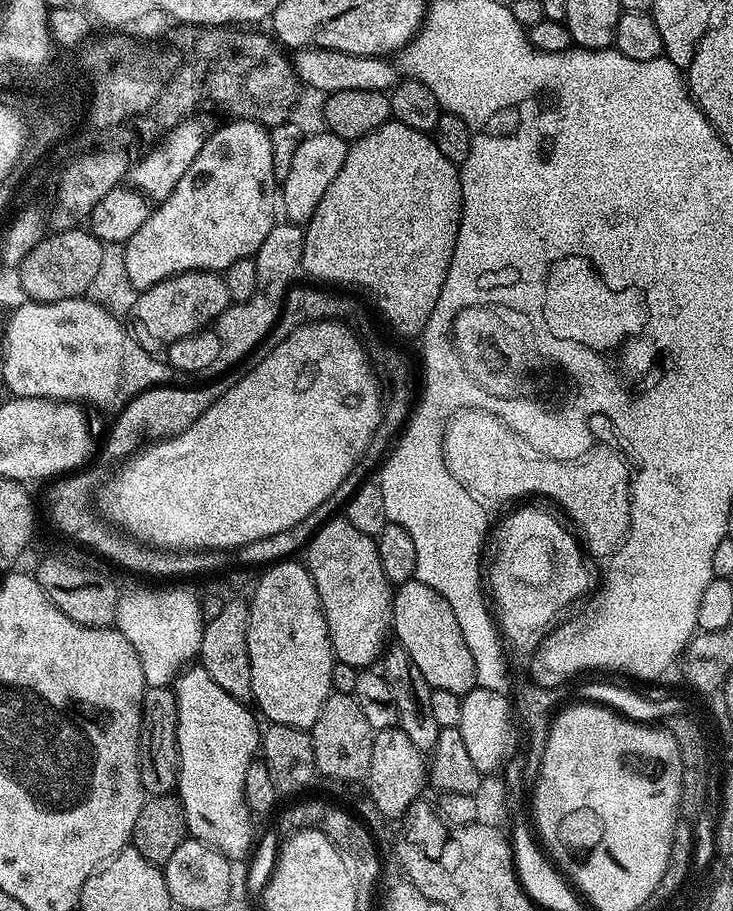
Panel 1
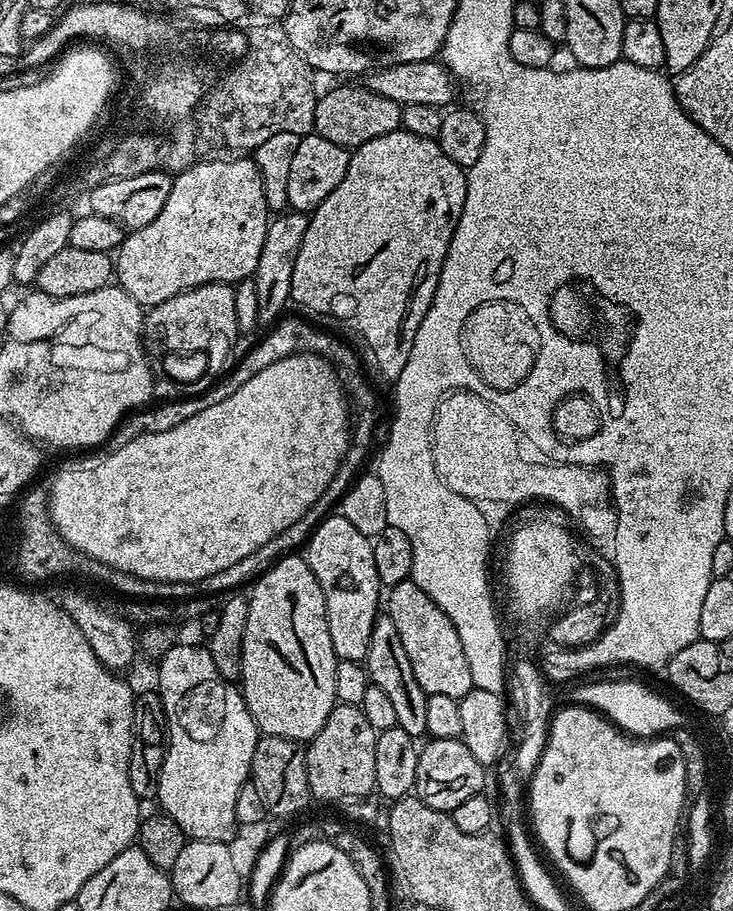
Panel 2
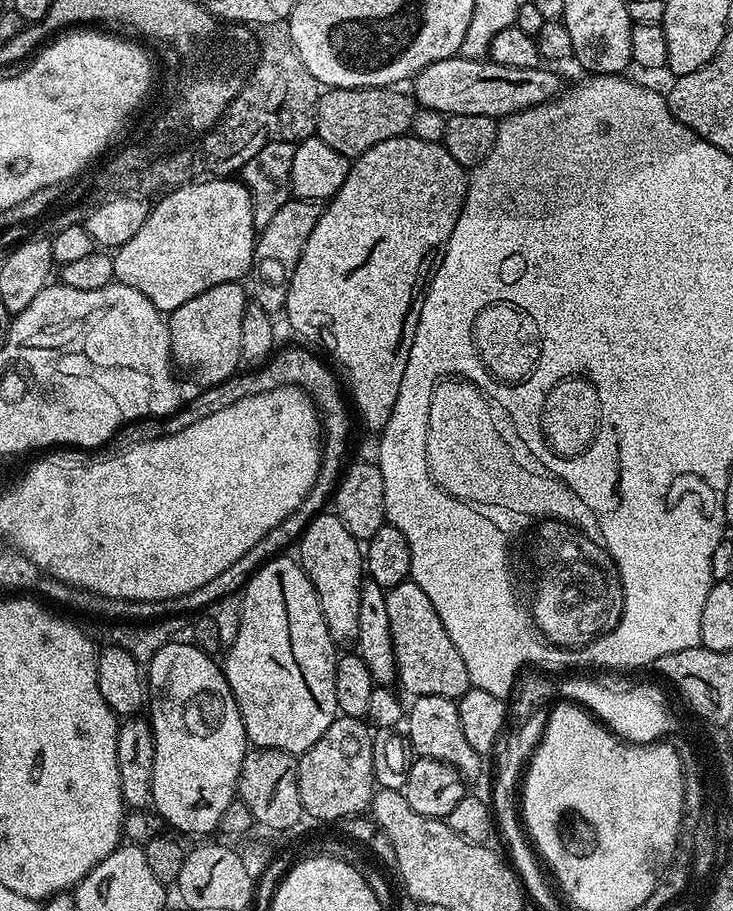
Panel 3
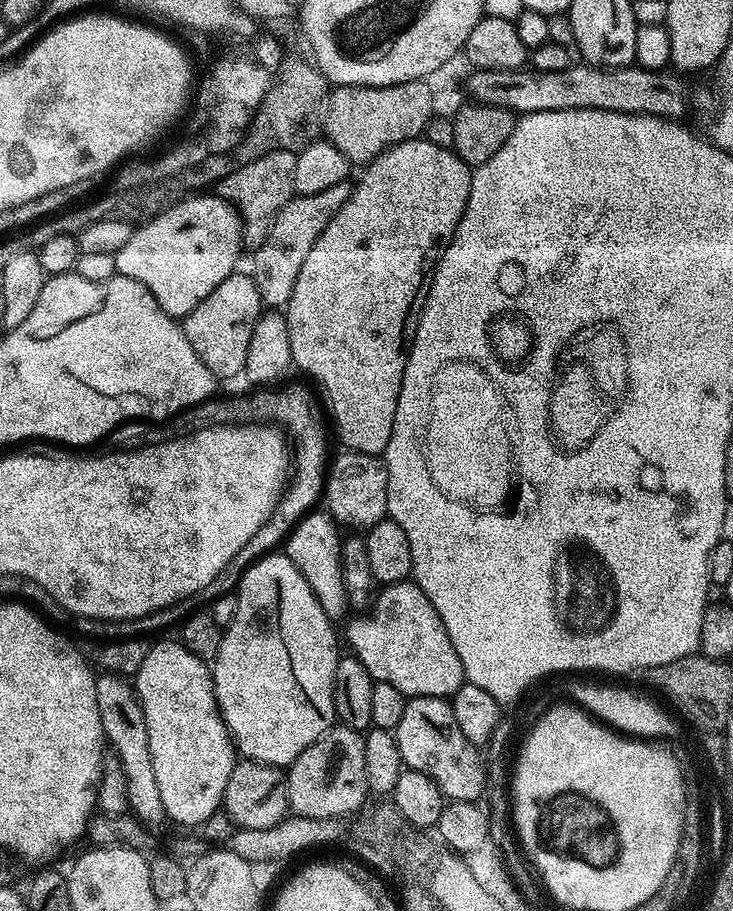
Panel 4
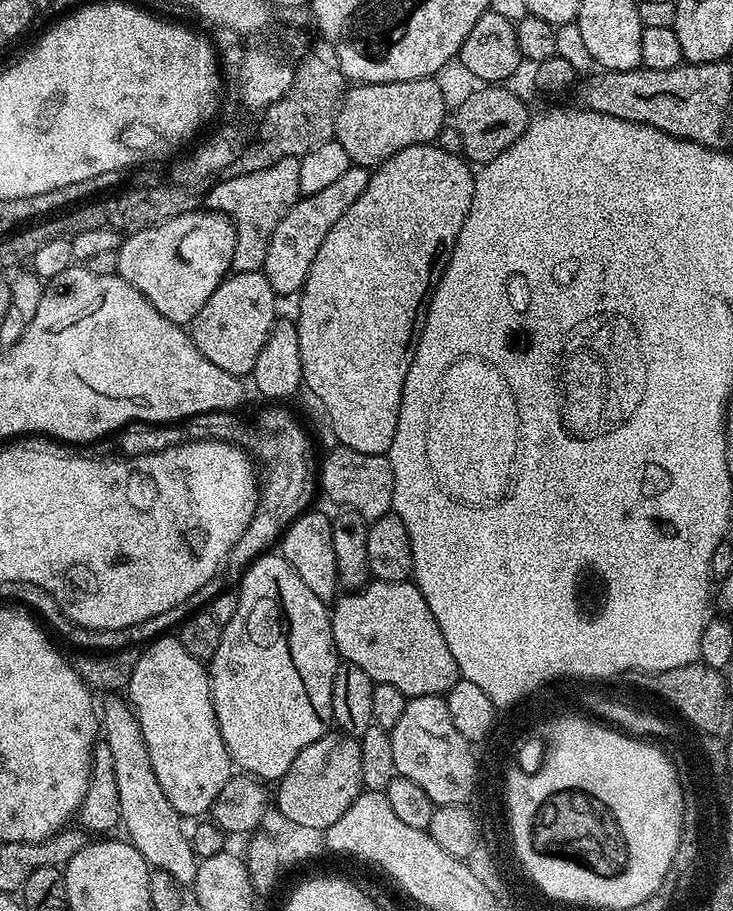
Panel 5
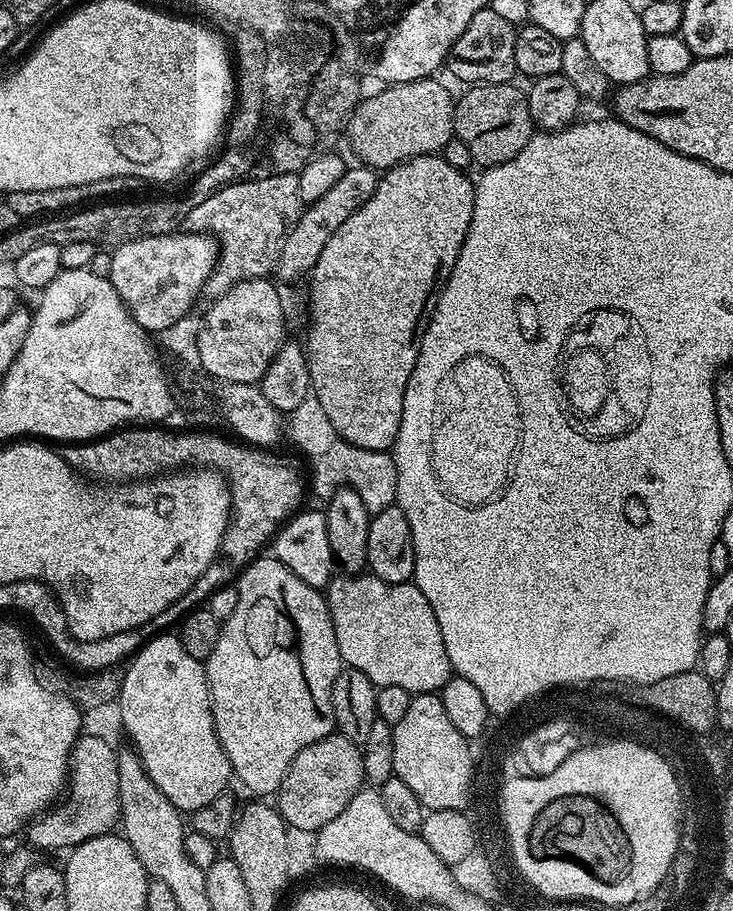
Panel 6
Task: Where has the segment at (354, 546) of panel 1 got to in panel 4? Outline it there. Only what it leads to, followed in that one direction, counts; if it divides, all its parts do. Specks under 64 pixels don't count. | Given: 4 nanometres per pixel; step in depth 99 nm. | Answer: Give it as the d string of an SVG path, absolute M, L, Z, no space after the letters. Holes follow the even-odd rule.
M313 510L293 528L292 535L286 541L287 556L294 562L294 566L298 566L310 590L314 590L314 598L318 598L318 606L322 606L328 619L333 622L339 622L340 619L343 621L350 612L346 582L342 580L340 561L342 535L340 536L339 531L341 532L341 529L327 511Z

